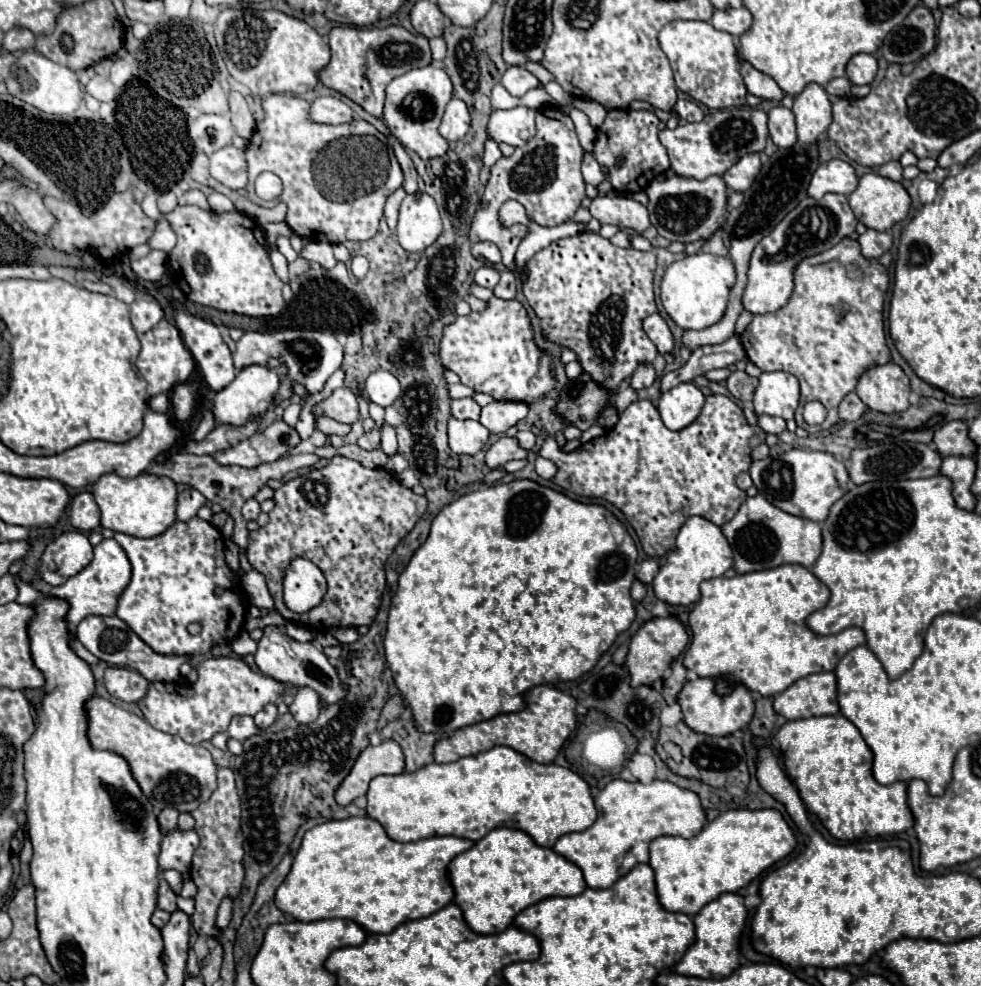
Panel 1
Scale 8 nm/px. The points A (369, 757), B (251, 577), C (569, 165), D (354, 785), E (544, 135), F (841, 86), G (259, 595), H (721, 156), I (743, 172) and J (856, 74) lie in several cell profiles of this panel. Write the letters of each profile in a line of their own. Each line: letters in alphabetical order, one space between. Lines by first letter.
A D
B G
C E
F
H
I
J

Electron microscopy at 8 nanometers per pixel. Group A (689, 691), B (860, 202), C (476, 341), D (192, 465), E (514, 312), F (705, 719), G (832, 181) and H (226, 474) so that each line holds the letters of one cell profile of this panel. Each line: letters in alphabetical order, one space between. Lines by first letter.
A F
B
C E
D H
G

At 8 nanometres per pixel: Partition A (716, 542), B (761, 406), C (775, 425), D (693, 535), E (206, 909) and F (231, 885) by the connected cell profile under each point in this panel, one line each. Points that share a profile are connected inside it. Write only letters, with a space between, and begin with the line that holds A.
A D
B
C
E F

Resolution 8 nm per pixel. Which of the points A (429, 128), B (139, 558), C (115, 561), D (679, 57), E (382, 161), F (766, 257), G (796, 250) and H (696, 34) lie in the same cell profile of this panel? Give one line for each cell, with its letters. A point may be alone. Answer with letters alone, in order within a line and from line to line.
A
B
C
D H
E
F G

